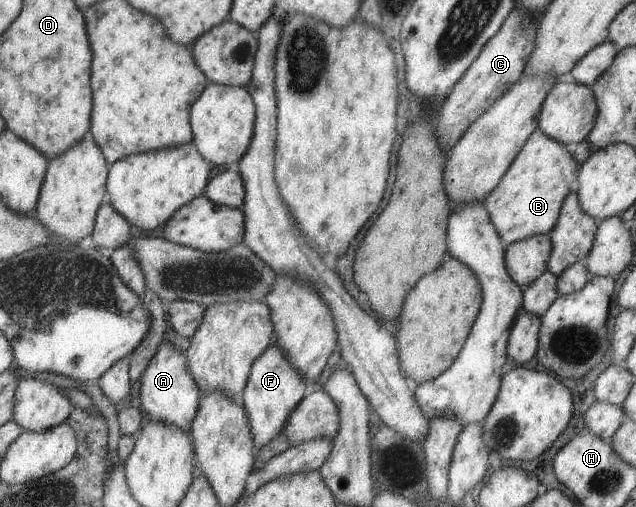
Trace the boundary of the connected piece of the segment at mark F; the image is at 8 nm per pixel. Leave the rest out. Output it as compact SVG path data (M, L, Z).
M273 340L263 350L263 354L259 354L259 358L255 358L255 362L251 364L247 384L243 388L243 412L247 416L247 426L251 432L255 452L266 448L270 441L280 436L291 410L301 402L308 391L305 380L301 380L301 374L289 364L285 354Z

